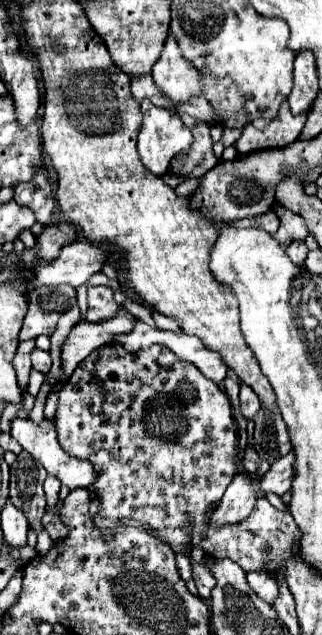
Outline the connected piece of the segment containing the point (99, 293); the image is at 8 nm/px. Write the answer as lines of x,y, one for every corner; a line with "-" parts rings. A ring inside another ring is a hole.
96,285
96,287
88,287
88,313
86,313
86,321
98,323
104,319
110,319
118,309
122,309
122,305
118,305
112,297
112,289
106,285

